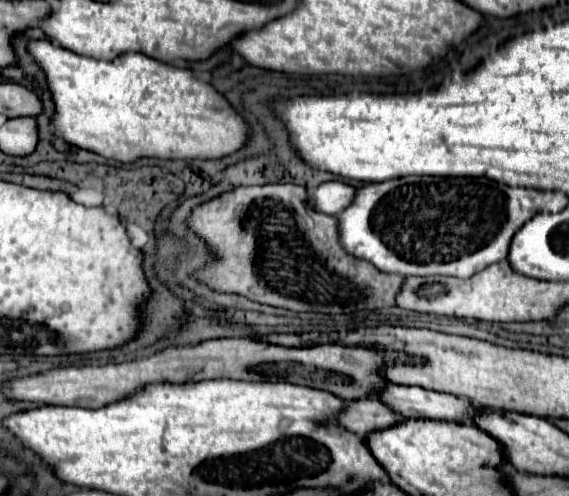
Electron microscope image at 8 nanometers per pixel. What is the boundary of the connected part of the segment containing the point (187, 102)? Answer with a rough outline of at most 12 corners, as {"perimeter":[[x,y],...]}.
{"perimeter":[[28,53],[50,129],[106,159],[218,159],[246,125],[142,53]]}

